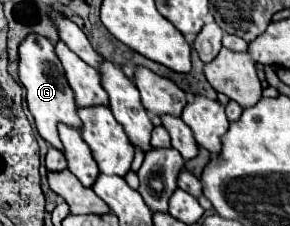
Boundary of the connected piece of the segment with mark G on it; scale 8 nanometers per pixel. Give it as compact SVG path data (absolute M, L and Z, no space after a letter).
M28 34L18 46L18 76L20 76L20 84L26 88L26 104L34 116L38 134L48 144L62 150L62 142L58 138L56 124L62 122L62 124L68 124L72 128L80 128L80 118L76 116L76 104L74 104L72 88L66 82L60 60L56 60L54 44L50 44L44 36L38 36L38 34L30 36Z

